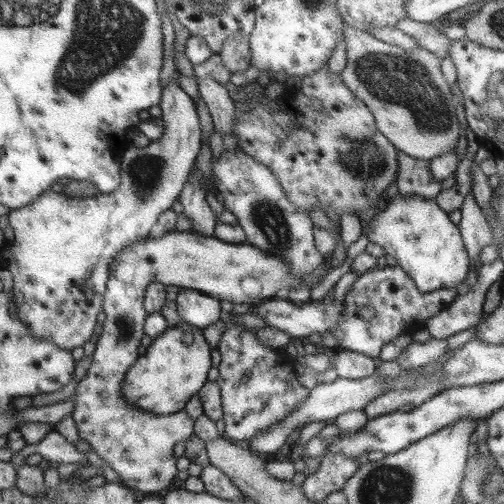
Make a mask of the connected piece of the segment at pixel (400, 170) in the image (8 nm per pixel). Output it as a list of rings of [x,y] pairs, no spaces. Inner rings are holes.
[[[396,149],[397,161],[399,165],[397,166],[397,187],[401,192],[400,195],[416,195],[424,197],[425,199],[434,199],[438,196],[441,191],[441,182],[435,179],[433,172],[430,170],[429,161],[414,158],[401,150]]]

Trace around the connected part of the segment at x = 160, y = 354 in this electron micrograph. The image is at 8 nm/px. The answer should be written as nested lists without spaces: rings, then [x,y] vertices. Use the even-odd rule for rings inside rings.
[[[182,324],[180,328],[176,326],[168,327],[158,338],[153,339],[151,345],[147,347],[146,353],[143,356],[139,356],[136,362],[127,370],[127,374],[121,384],[120,394],[124,400],[127,400],[130,404],[135,404],[141,410],[152,414],[174,414],[184,409],[190,398],[209,380],[209,370],[213,367],[213,354],[214,350],[210,349],[210,345],[202,335],[202,328],[188,326],[188,324]],[[186,332],[192,334],[192,342],[190,344],[187,344],[182,339]]]

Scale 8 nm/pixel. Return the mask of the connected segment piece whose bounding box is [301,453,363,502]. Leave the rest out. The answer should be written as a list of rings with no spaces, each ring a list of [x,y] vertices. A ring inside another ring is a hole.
[[[327,453],[320,458],[318,470],[307,472],[307,478],[301,486],[302,494],[312,502],[320,502],[332,492],[342,491],[344,483],[360,469],[362,463],[346,454]]]

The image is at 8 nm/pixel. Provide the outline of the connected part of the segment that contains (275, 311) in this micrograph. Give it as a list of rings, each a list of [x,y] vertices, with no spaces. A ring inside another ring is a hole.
[[[353,270],[347,271],[343,277],[333,286],[334,291],[328,293],[320,302],[310,300],[302,306],[298,306],[294,301],[286,298],[284,295],[266,299],[254,307],[254,313],[264,317],[269,324],[268,327],[283,330],[292,338],[300,336],[310,336],[310,334],[324,334],[334,330],[343,318],[343,310],[345,310],[345,294],[352,288],[355,278],[360,276],[360,273]]]

